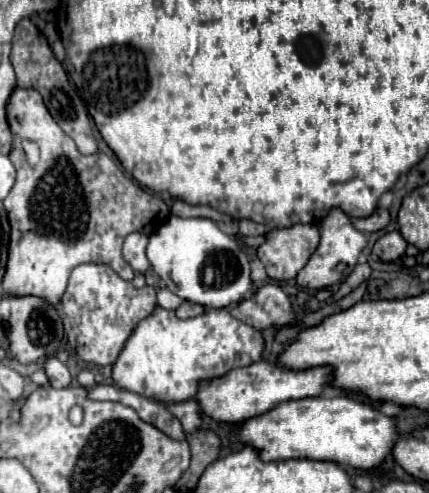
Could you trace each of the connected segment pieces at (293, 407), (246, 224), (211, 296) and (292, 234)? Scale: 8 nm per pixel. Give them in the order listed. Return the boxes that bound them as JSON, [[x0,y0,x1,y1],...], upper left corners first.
[[234,395,398,469],[238,221,266,235],[148,215,254,311],[258,225,320,281]]

